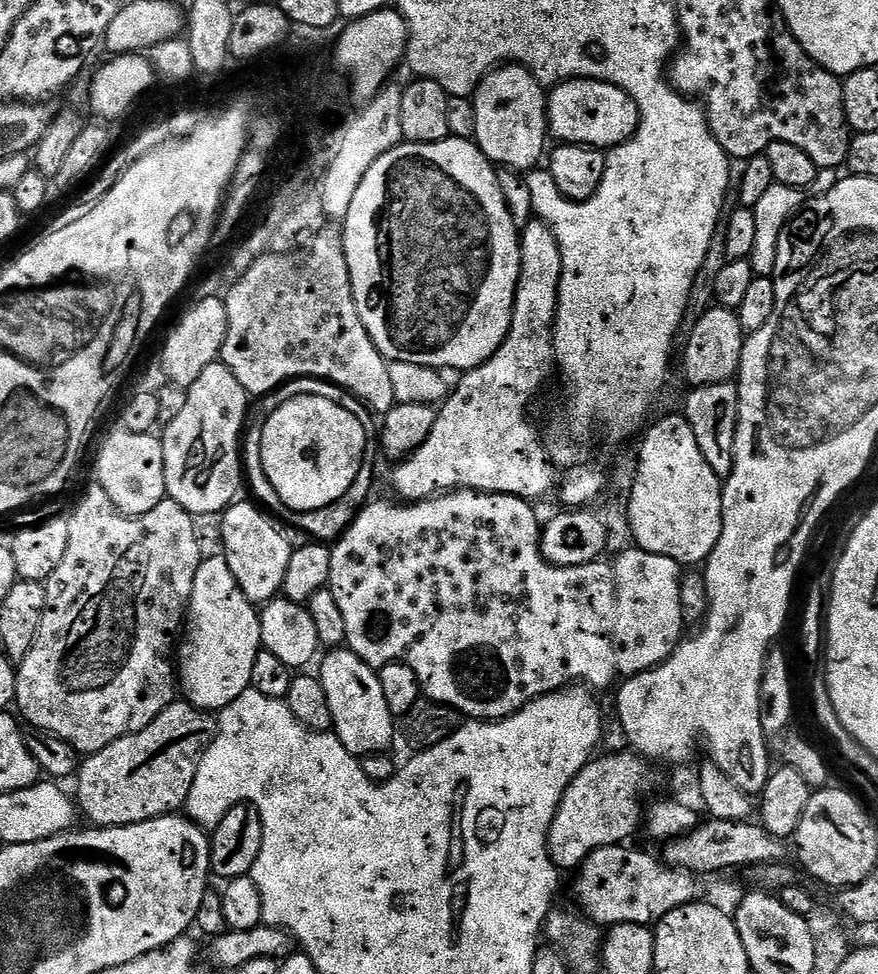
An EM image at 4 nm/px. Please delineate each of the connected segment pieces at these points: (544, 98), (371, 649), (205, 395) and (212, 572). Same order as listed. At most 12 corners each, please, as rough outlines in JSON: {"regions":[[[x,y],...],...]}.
{"regions":[[[506,64],[475,95],[487,160],[525,174],[549,151],[548,96]],[[529,501],[365,504],[346,644],[505,720],[685,639],[682,566],[554,568]],[[222,362],[162,432],[167,499],[223,513],[242,484],[248,392]],[[224,555],[200,561],[178,648],[187,703],[249,691],[257,605]]]}

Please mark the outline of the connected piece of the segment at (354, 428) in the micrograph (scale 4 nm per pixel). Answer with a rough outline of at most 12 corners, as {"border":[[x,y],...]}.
{"border":[[292,396],[258,432],[284,504],[342,498],[361,475],[365,421]]}

